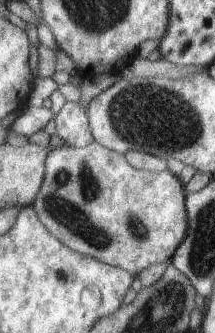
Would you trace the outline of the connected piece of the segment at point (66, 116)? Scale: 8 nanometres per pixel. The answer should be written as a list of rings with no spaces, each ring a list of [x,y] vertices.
[[[66,101],[53,118],[56,122],[56,134],[64,140],[66,145],[81,148],[95,141],[87,111],[80,106],[80,103]]]

